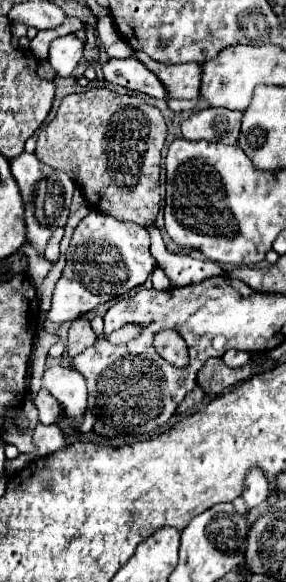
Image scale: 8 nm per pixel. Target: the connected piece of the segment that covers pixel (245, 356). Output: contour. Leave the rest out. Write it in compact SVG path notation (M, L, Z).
M229 349L229 351L227 351L227 355L223 355L225 365L227 365L227 367L231 367L231 369L239 369L239 367L247 365L247 363L249 363L249 359L251 359L251 355L249 355L249 353L245 353L245 351L237 351L237 349Z

